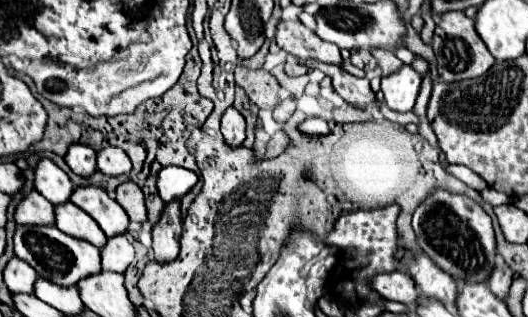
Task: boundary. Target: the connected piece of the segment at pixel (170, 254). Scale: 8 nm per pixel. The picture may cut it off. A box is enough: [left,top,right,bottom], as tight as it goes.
[153,202,181,262]

